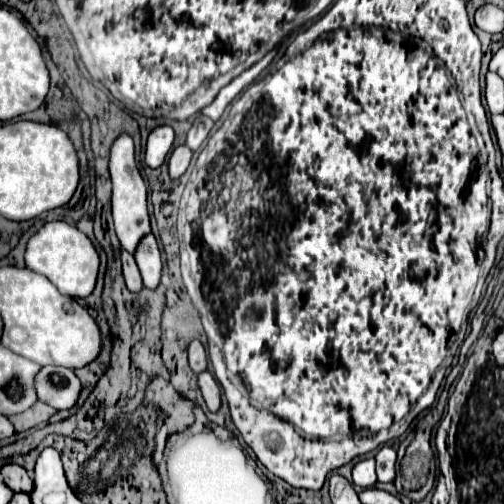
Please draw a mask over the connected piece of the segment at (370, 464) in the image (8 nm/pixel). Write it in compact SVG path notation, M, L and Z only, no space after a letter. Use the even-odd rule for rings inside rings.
M367 457L363 461L359 461L353 467L353 483L361 489L369 489L377 483L377 473L375 473L375 459Z

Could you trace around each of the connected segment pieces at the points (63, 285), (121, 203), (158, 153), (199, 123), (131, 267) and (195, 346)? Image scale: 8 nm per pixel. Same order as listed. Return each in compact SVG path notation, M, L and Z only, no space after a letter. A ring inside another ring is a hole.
M51 221L43 225L27 243L25 263L35 273L45 275L63 295L71 295L75 299L85 299L93 293L97 275L99 275L99 253L91 239L81 233L75 225L67 221Z
M121 135L113 147L111 147L111 181L113 181L113 221L115 221L115 231L117 237L129 253L135 253L139 241L151 233L151 223L149 223L149 209L147 209L147 185L139 173L137 161L135 161L135 145L129 135Z
M161 125L161 127L153 129L147 139L145 163L149 167L161 167L167 161L167 155L171 151L173 141L175 141L175 133L169 125Z
M199 115L195 119L195 123L193 123L193 127L187 133L187 141L185 141L187 147L193 149L193 151L197 151L203 145L203 141L209 137L209 133L211 133L213 127L215 127L215 121L213 119L209 119L205 115Z
M121 251L121 261L123 261L123 275L125 275L127 289L129 289L131 293L141 293L141 289L143 289L143 279L141 279L141 273L139 273L139 269L137 269L135 257L129 255L127 251Z
M193 341L189 345L189 365L191 365L191 369L195 373L207 371L207 351L201 345L201 341Z

